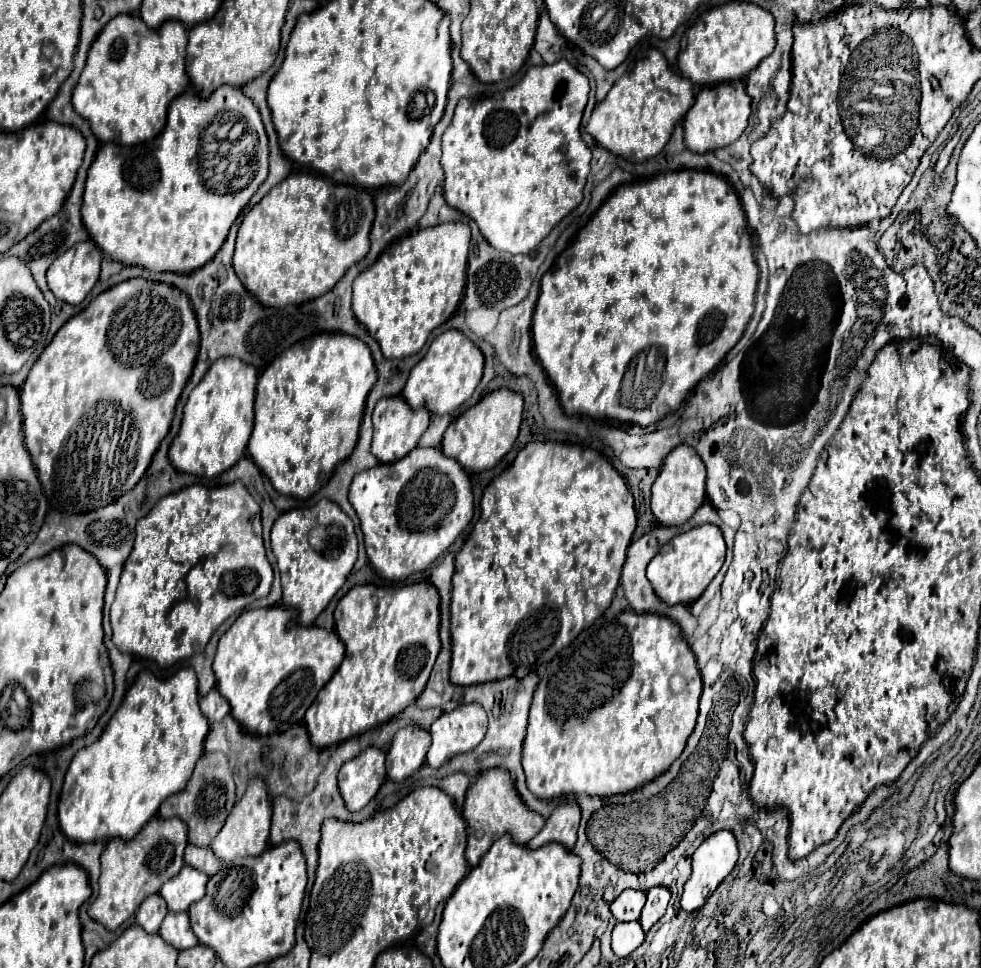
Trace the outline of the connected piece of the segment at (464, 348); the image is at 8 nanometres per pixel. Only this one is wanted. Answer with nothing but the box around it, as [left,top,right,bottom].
[404,330,484,414]

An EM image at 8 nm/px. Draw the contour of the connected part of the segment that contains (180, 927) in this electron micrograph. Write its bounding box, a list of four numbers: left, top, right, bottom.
[160,912,198,950]

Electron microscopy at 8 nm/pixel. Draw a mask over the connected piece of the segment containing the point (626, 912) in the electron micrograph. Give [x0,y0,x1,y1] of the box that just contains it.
[610,890,646,922]

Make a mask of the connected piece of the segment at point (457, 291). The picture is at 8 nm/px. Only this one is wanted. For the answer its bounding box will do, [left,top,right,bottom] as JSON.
[352,222,470,358]

